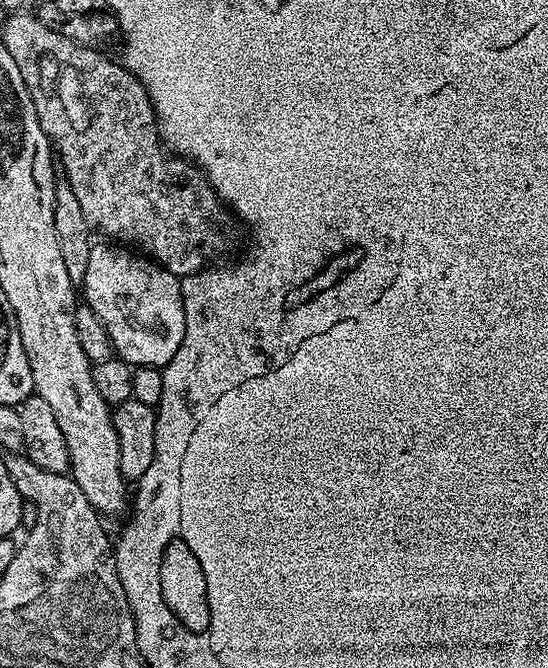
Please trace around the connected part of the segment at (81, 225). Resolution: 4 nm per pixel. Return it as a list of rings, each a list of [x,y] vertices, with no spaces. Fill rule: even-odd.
[[[20,10],[4,24],[4,36],[2,43],[6,50],[10,50],[10,58],[14,58],[14,66],[18,66],[18,74],[22,74],[22,82],[26,82],[26,90],[36,107],[38,122],[42,130],[47,134],[52,146],[55,159],[62,169],[63,178],[56,181],[56,197],[54,198],[54,228],[58,230],[58,250],[62,250],[62,263],[66,265],[66,274],[70,274],[70,282],[73,286],[83,285],[86,278],[86,265],[90,262],[90,250],[94,243],[92,228],[96,232],[101,232],[101,237],[115,242],[120,246],[127,246],[137,253],[143,254],[150,260],[161,264],[170,274],[181,278],[203,272],[205,268],[213,263],[212,260],[228,244],[228,231],[234,225],[234,216],[226,207],[224,201],[218,198],[218,194],[212,189],[212,183],[208,181],[203,172],[190,160],[185,160],[175,154],[170,154],[160,139],[160,129],[156,126],[156,109],[152,106],[152,99],[146,94],[146,86],[142,86],[140,79],[124,67],[123,63],[111,60],[108,56],[103,56],[95,47],[80,44],[78,41],[64,37],[58,30],[51,29],[44,25],[36,14],[29,14]]]

